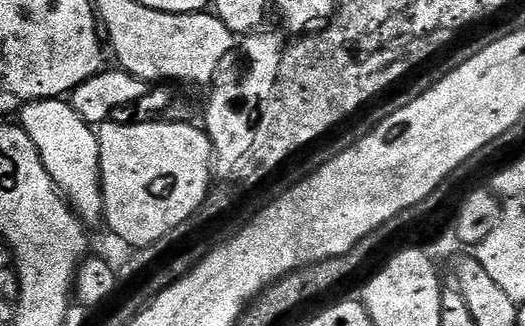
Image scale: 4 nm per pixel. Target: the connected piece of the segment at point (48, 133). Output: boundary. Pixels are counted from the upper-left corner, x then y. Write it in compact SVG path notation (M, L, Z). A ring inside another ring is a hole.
M62 97L57 99L41 99L40 101L32 101L28 105L24 105L22 110L17 112L17 122L28 133L28 137L32 137L32 141L36 145L36 149L40 153L40 157L44 161L44 169L48 169L48 173L52 177L52 181L58 187L59 191L66 196L66 202L73 207L74 212L78 215L78 218L87 225L93 225L94 222L103 218L106 206L102 200L102 170L100 169L100 141L98 140L97 130L91 124L84 121L84 117L80 117L80 113L76 113L76 109L72 109L72 105Z

